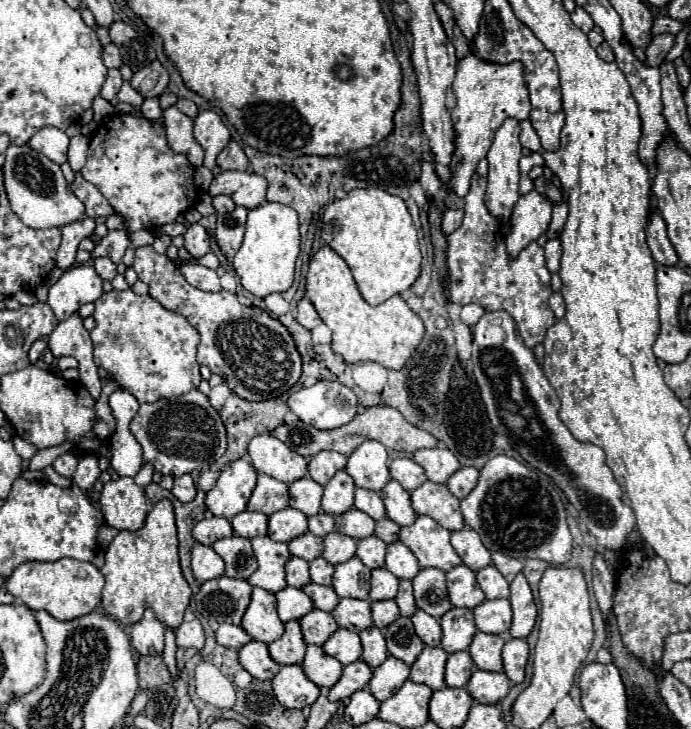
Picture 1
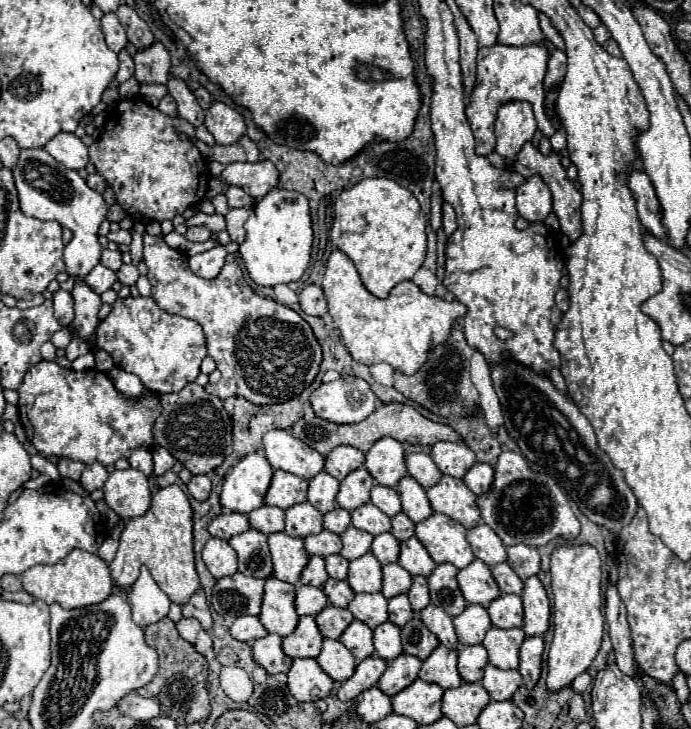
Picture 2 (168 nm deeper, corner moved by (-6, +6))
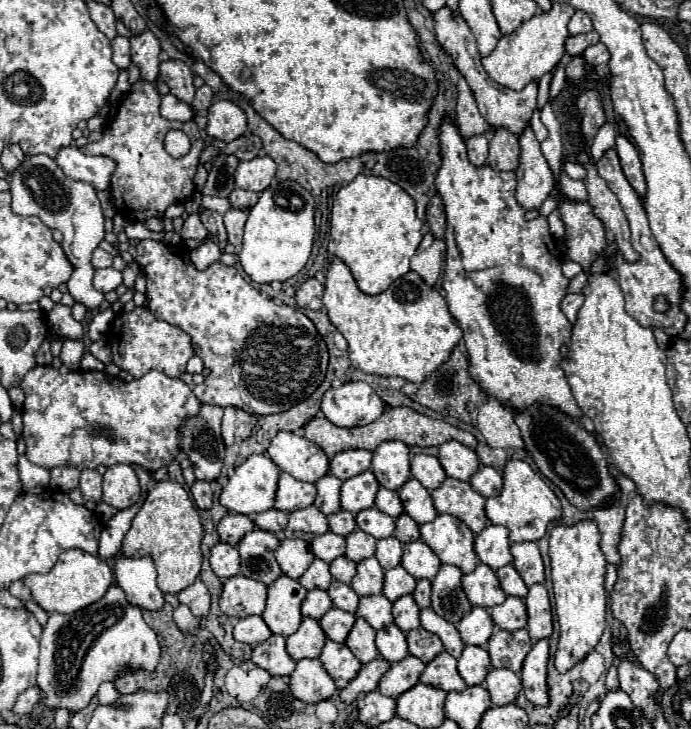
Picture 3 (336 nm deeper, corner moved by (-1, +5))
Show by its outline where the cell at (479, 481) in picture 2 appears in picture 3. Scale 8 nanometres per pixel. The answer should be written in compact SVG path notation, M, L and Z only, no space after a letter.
M481 466L471 482L469 482L481 496L489 498L489 496L497 496L497 492L501 492L501 484L503 484L503 476L499 470L491 468L491 466Z

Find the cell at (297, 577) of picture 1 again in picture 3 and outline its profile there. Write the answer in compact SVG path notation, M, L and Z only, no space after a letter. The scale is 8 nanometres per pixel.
M315 558L313 564L305 570L305 574L299 578L299 582L307 588L307 590L315 590L315 588L321 588L321 590L327 590L329 584L333 582L333 576L329 572L329 564Z

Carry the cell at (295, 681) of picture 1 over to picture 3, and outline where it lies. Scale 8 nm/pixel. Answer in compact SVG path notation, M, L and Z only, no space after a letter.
M299 660L295 672L291 674L291 692L305 704L317 704L331 698L335 692L335 682L323 668L321 660Z

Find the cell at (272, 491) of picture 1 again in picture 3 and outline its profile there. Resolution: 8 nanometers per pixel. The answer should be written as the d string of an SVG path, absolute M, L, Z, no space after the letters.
M281 472L279 488L277 488L277 496L275 496L275 508L283 510L283 512L295 512L295 510L311 506L315 496L317 496L315 484L295 480L287 472Z

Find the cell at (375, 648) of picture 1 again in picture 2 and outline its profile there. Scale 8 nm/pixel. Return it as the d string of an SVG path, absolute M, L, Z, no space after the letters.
M382 623L374 629L374 649L384 661L392 661L402 653L400 629L394 623Z

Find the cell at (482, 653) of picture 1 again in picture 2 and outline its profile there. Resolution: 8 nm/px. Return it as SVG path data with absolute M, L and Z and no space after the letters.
M490 627L482 645L488 651L488 661L498 669L516 669L518 667L518 649L524 641L522 629L500 629Z

